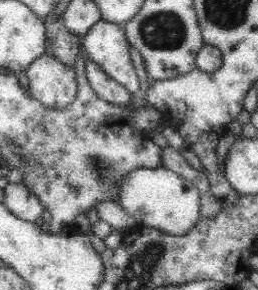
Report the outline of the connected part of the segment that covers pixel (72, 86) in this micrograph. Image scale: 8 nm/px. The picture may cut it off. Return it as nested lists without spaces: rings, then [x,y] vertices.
[[[41,55],[26,71],[30,95],[46,107],[62,110],[78,95],[78,75],[55,55]]]

